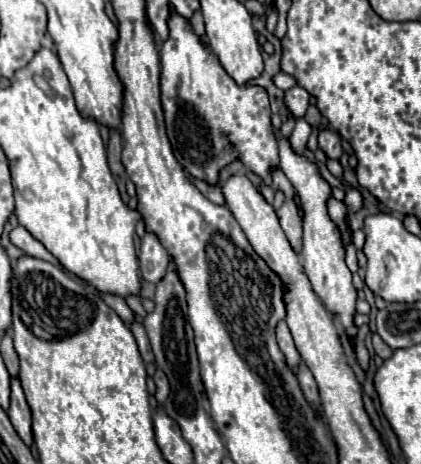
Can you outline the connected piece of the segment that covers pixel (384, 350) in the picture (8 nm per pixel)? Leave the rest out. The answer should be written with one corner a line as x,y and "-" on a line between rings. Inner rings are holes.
376,332
372,334
372,344
374,344
376,354
378,354
378,356
382,356
384,360
392,356
392,348
390,348
390,346
388,346
388,344
386,344
386,342
384,342
384,340
382,340
382,338
376,334

